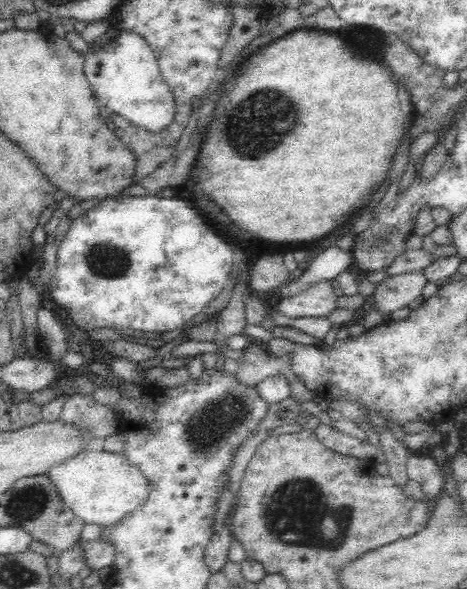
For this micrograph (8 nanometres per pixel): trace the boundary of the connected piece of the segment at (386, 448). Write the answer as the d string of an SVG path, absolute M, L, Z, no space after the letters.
M389 427L379 429L378 445L385 453L389 476L394 480L396 486L403 489L406 482L410 480L406 467L406 459L409 456L406 446L396 439Z

